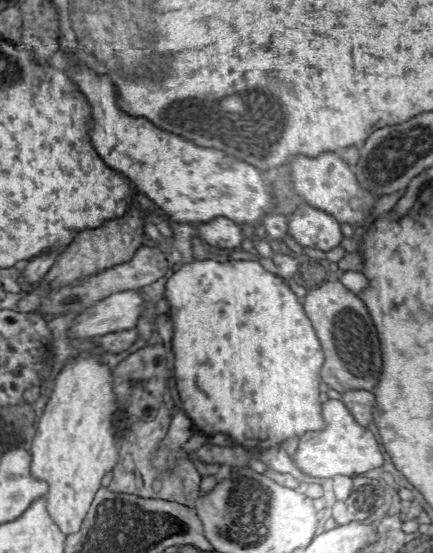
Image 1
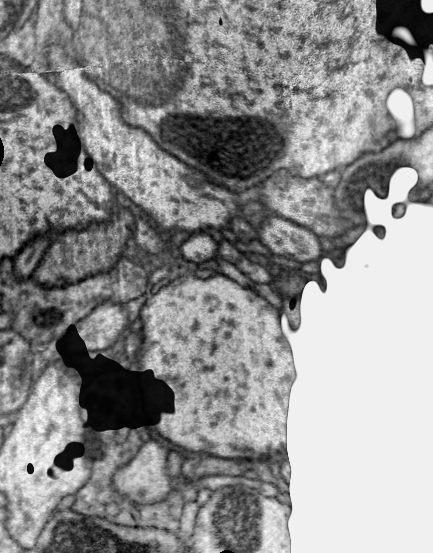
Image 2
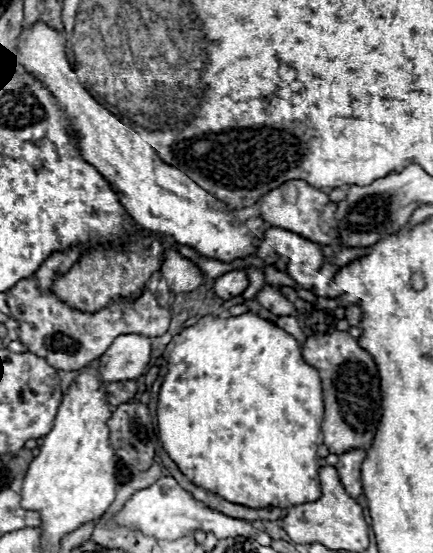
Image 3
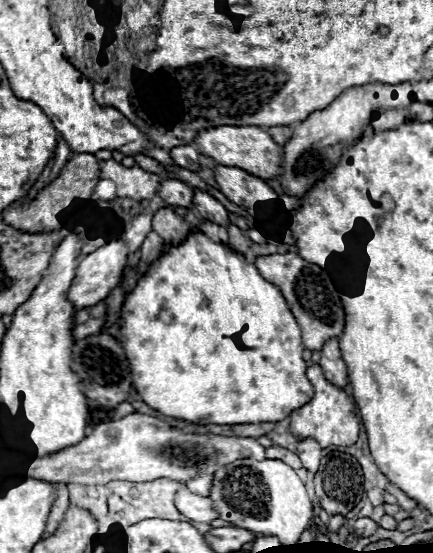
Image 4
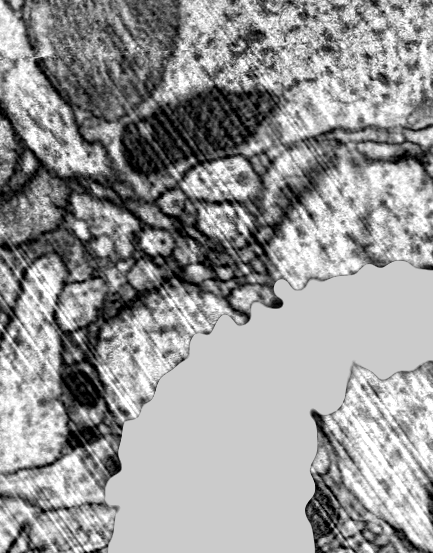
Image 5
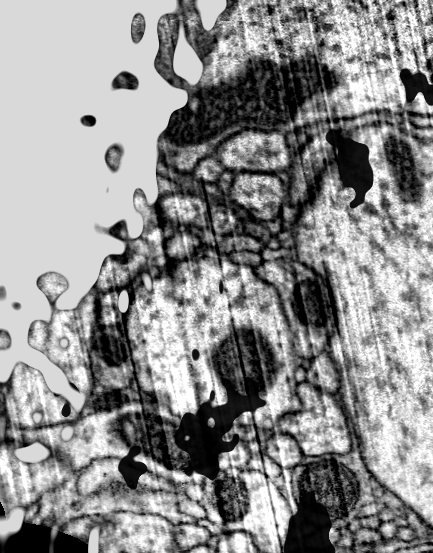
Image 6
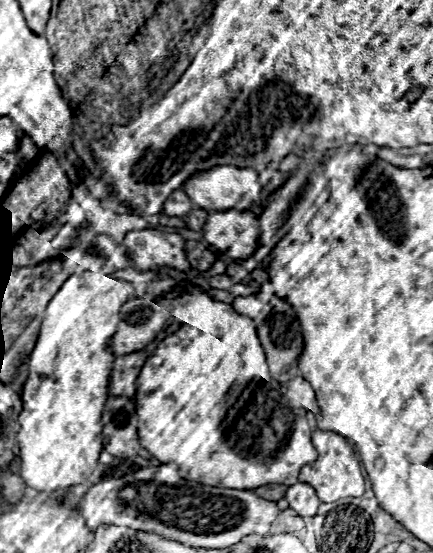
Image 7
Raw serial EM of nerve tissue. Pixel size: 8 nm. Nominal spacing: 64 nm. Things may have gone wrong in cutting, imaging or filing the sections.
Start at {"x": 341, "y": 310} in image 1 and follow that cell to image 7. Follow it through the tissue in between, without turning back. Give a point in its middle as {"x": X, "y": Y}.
{"x": 281, "y": 336}

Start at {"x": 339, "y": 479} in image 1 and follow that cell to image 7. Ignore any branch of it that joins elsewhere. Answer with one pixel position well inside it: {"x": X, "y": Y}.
{"x": 301, "y": 497}

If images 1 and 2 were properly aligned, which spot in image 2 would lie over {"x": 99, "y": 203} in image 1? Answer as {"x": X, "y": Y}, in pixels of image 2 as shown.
{"x": 91, "y": 208}

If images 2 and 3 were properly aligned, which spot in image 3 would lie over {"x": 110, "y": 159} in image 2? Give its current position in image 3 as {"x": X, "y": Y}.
{"x": 142, "y": 195}

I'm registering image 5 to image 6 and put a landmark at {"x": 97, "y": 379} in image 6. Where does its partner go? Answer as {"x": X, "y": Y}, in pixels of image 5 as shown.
{"x": 72, "y": 417}

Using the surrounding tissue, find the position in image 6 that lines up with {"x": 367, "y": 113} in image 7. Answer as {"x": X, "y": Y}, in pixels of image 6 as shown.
{"x": 394, "y": 80}

